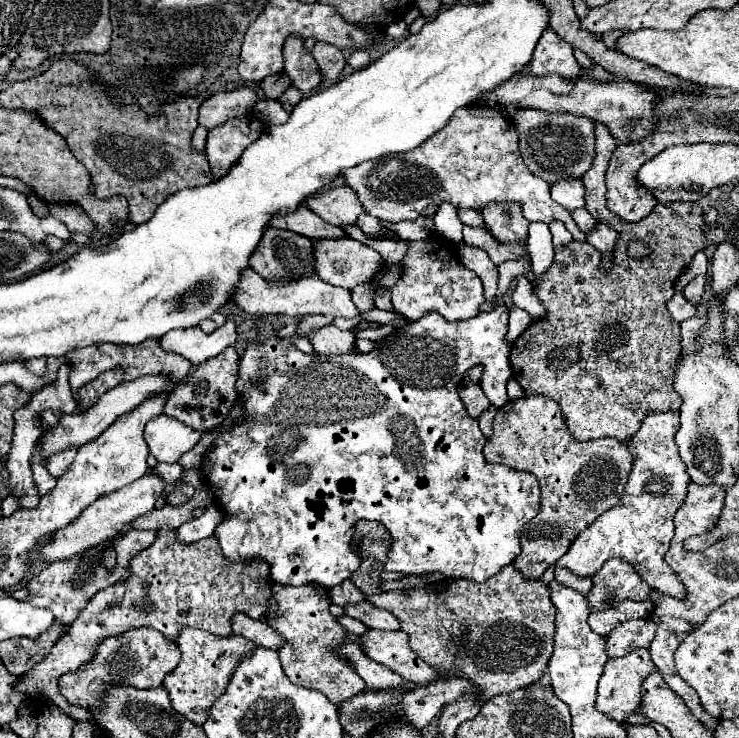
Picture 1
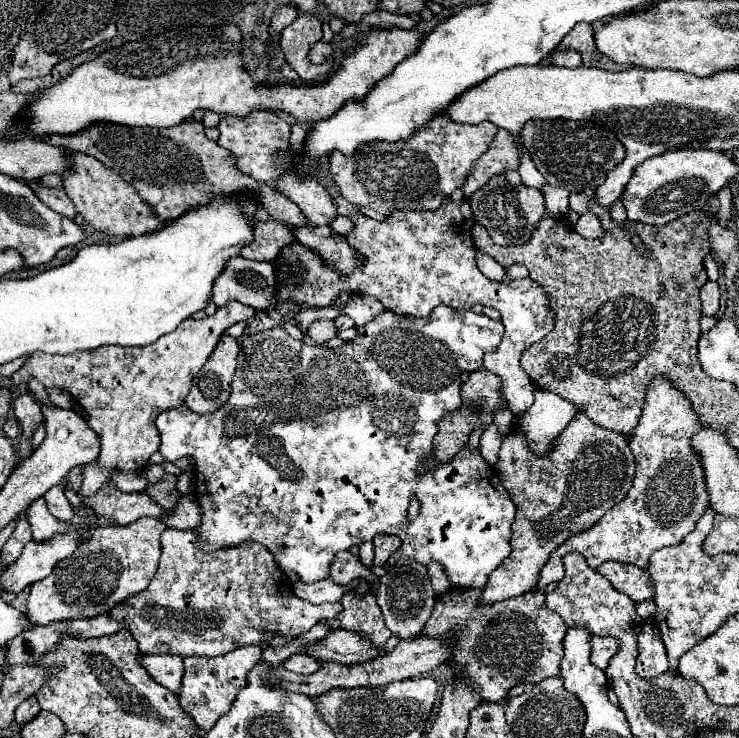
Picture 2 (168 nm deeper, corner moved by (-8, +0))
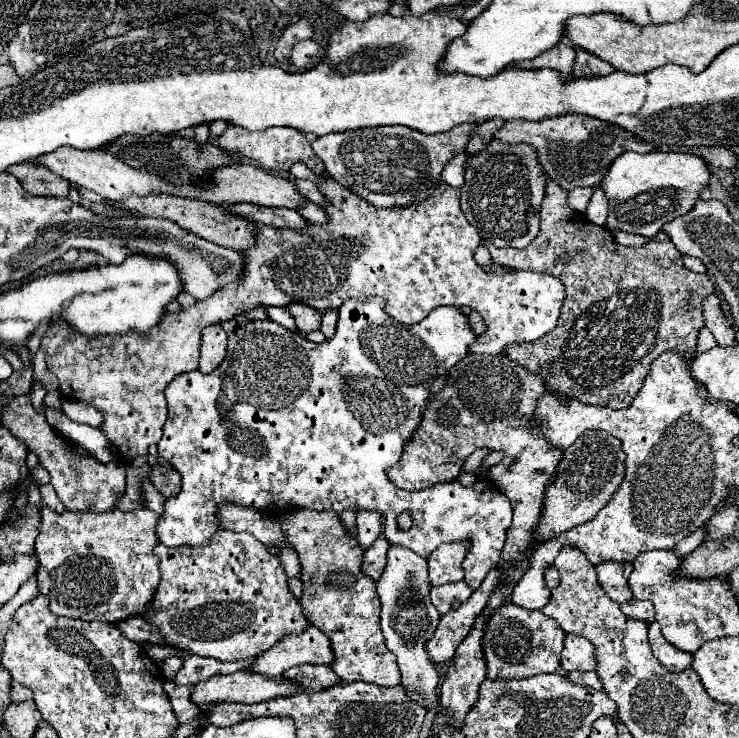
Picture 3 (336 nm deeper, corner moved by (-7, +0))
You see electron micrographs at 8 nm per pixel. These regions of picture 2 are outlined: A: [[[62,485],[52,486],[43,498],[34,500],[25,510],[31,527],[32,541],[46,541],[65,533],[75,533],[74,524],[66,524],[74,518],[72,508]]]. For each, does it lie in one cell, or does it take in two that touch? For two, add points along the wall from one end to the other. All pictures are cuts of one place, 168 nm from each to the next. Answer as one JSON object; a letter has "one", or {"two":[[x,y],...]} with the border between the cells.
{"A":{"two":[[43,497],[48,510],[65,522]]}}

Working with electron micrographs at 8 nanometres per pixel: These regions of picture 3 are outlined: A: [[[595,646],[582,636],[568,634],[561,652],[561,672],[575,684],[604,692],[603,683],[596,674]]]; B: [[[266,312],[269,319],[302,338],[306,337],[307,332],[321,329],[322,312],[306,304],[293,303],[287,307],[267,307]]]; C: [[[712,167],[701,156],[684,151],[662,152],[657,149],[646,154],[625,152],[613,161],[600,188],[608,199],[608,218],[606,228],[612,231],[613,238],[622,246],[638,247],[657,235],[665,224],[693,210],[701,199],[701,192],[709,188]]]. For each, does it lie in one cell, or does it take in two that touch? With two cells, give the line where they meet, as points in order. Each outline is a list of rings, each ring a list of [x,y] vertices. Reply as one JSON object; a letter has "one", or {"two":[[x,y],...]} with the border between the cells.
{"A":{"two":[[595,670],[581,671],[574,669],[565,673]]},"B":{"two":[[286,307],[296,325],[305,333]]},"C":{"two":[[611,230],[618,228],[624,231],[631,231],[642,234],[647,239]]}}

